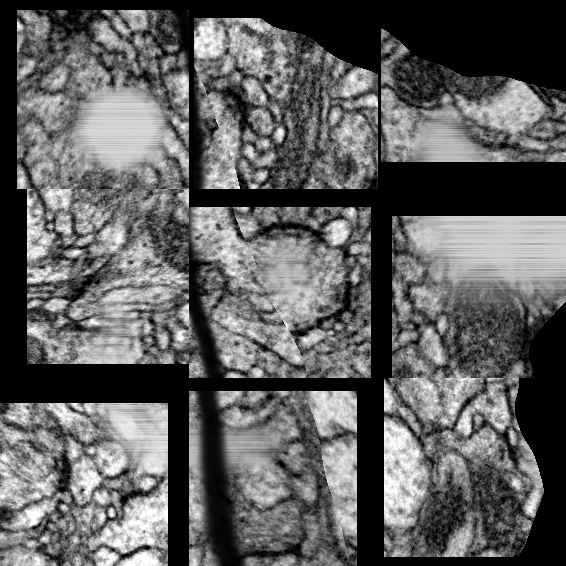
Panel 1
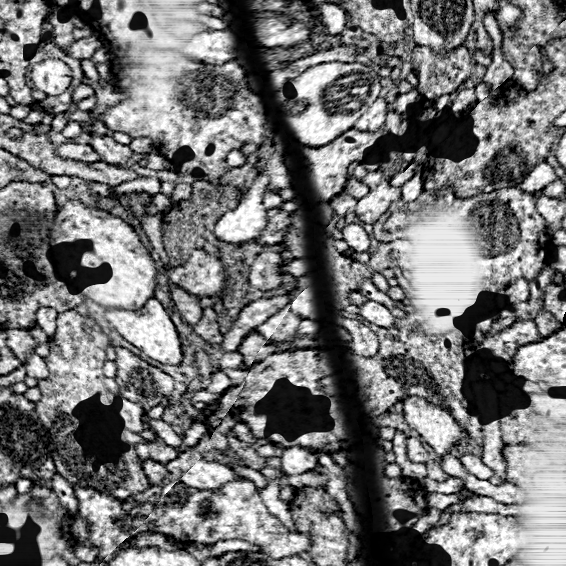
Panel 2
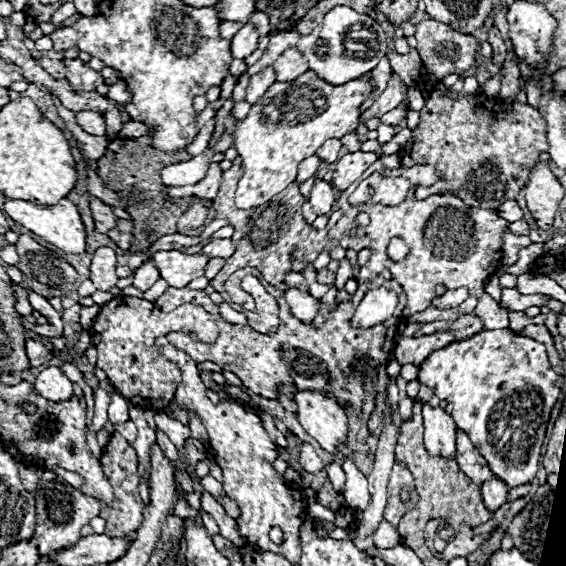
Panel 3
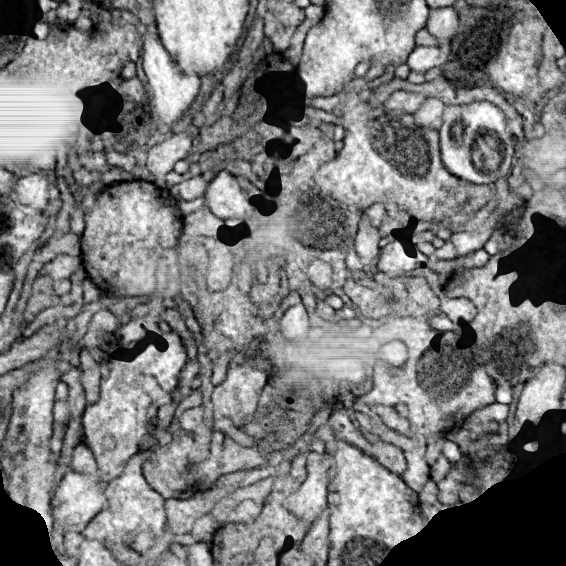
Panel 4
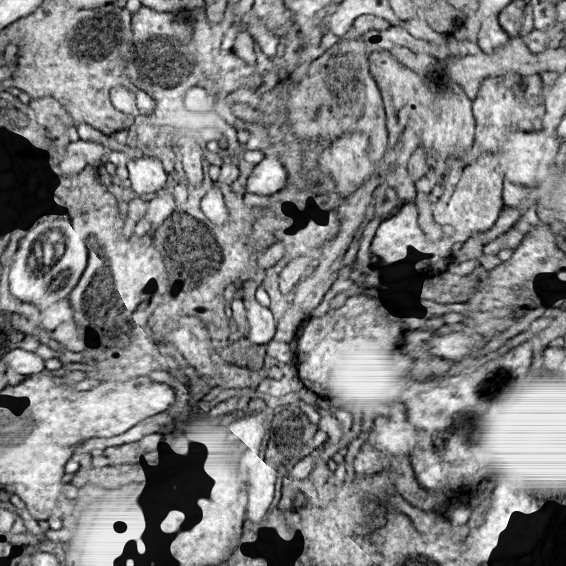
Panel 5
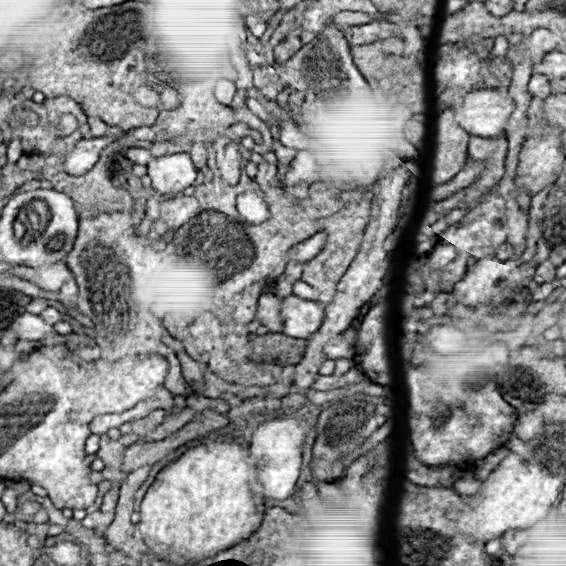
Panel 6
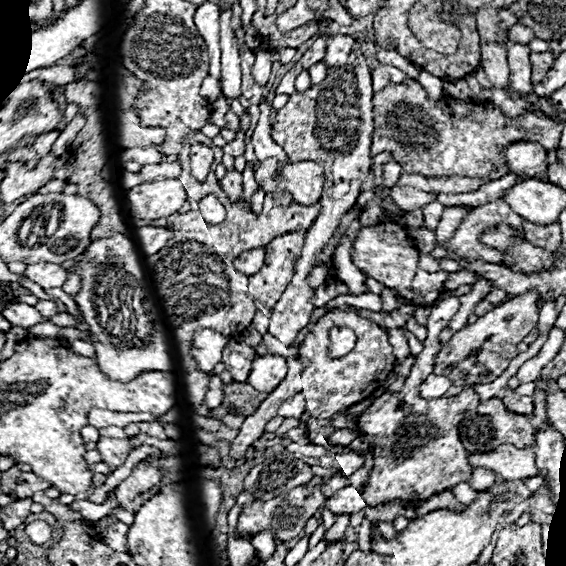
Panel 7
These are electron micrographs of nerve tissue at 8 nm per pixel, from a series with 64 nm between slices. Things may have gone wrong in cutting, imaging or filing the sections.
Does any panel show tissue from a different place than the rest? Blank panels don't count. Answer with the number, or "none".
none

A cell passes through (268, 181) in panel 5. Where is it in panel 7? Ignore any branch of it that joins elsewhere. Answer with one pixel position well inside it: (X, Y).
(267, 169)

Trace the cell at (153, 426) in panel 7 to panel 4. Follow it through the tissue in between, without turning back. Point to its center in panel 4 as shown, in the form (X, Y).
(287, 14)

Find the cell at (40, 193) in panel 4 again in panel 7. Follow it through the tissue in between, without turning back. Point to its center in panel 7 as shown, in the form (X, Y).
(347, 500)

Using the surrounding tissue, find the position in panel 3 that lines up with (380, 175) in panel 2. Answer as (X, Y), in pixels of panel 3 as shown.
(389, 126)

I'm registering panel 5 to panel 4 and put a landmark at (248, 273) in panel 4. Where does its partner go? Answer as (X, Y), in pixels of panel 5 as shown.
(276, 250)

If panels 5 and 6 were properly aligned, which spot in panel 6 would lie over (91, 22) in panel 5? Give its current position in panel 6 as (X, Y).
(111, 20)

